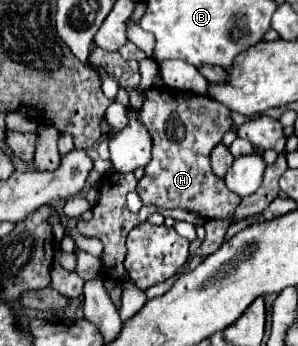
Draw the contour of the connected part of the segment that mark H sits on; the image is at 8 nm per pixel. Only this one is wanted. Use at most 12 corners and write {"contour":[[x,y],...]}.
{"contour":[[150,87],[138,121],[152,159],[142,203],[232,217],[240,197],[210,151],[230,109]]}

